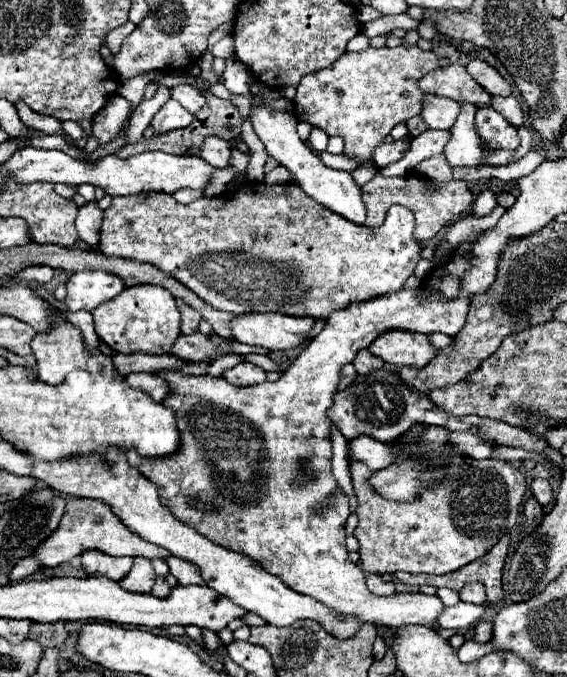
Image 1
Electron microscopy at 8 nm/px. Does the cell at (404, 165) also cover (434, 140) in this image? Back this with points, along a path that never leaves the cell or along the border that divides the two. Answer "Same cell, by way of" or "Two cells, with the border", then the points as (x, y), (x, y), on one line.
Same cell, by way of (419, 152)

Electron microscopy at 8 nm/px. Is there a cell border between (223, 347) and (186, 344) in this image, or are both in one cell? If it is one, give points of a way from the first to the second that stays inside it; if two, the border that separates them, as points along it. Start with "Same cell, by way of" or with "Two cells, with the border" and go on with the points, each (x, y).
Same cell, by way of (203, 348)

